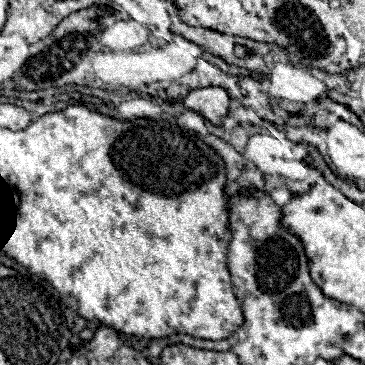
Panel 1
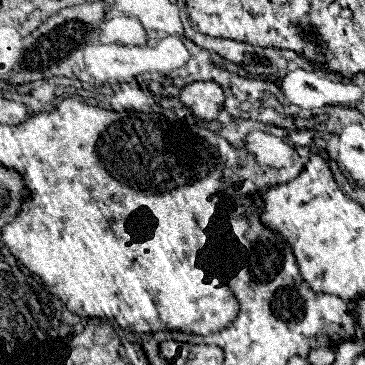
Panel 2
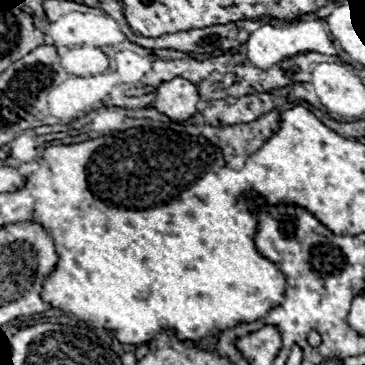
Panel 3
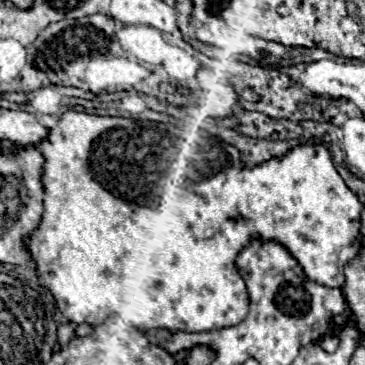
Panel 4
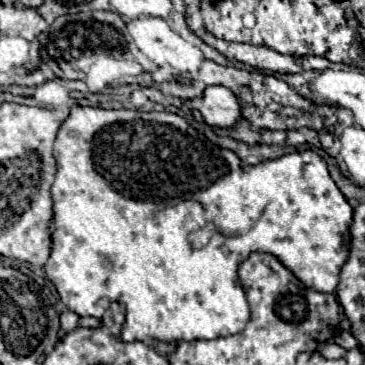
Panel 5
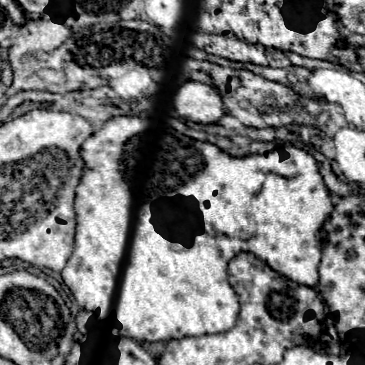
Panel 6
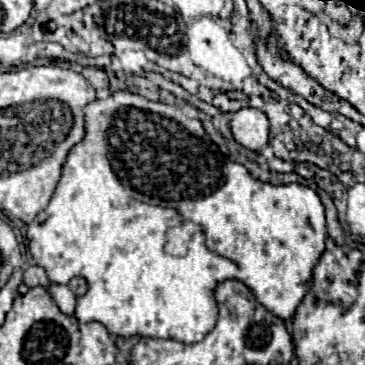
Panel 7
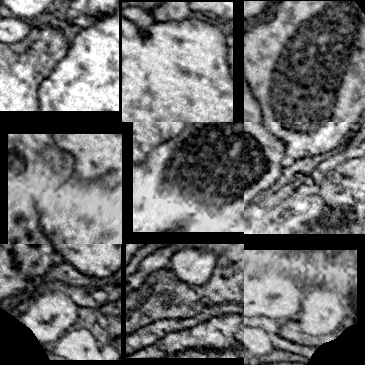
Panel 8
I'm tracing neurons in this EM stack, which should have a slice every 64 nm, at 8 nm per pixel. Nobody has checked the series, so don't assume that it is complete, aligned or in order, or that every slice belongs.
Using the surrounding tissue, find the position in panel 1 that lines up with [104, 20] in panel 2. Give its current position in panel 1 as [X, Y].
[115, 27]

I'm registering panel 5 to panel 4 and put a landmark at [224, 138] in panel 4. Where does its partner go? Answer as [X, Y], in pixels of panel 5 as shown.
[221, 146]

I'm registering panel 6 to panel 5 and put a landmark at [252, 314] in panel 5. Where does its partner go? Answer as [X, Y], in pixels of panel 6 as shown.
[239, 311]

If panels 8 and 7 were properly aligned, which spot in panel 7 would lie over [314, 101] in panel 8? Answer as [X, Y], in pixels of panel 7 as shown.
[35, 119]

